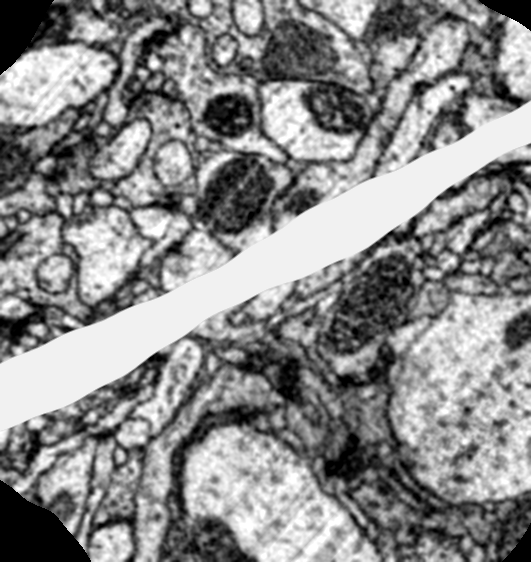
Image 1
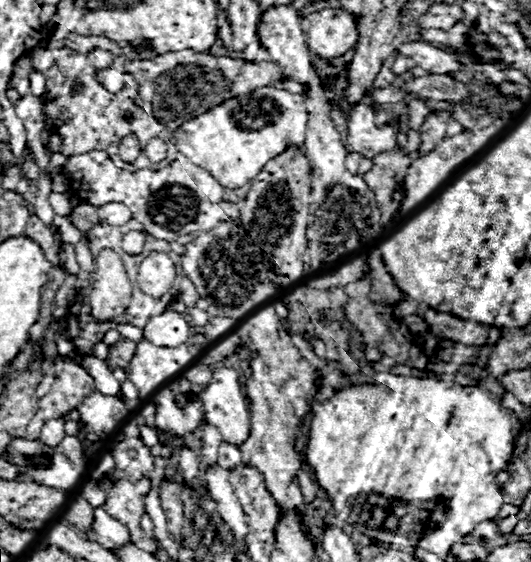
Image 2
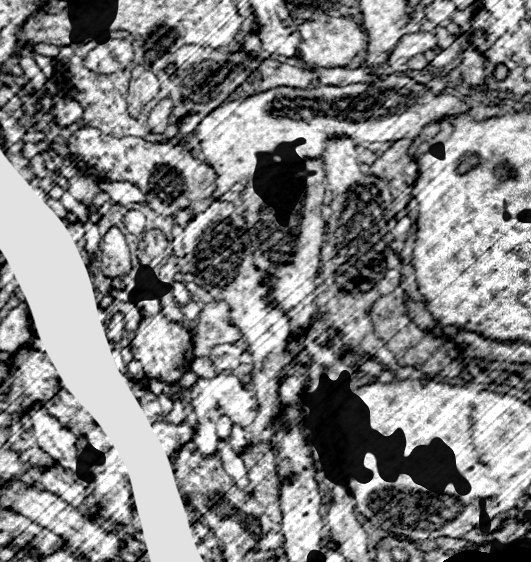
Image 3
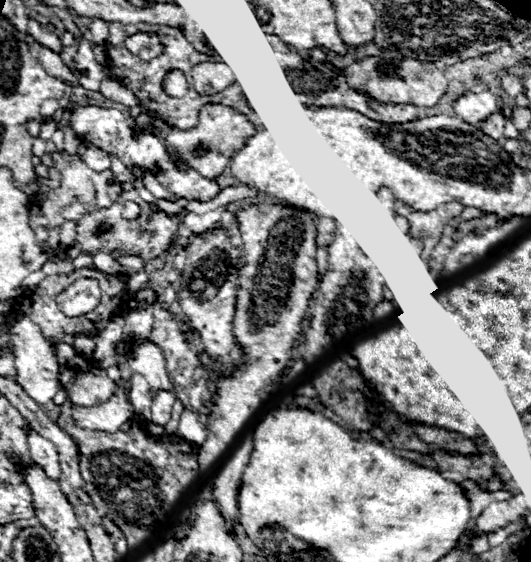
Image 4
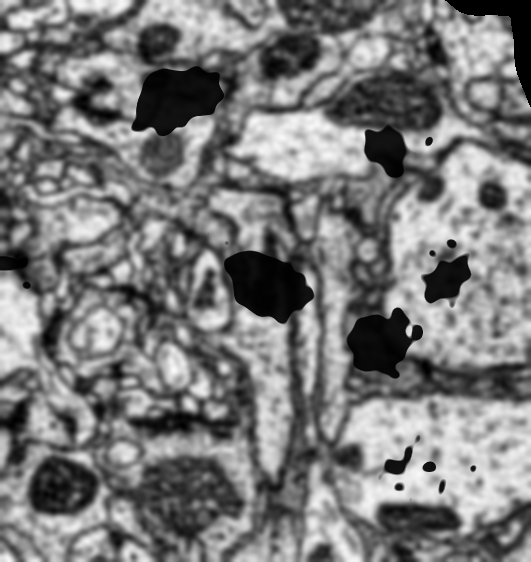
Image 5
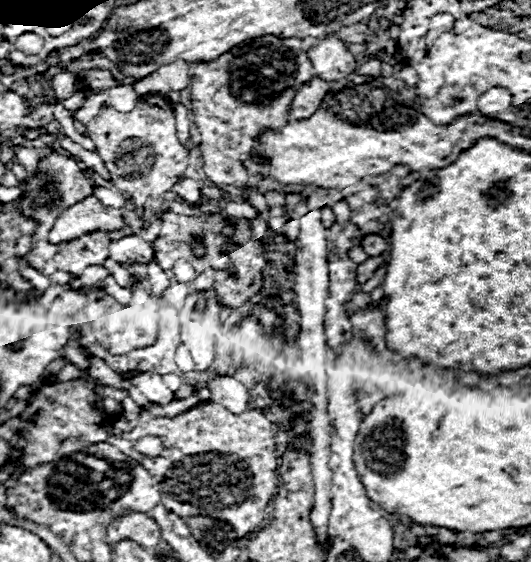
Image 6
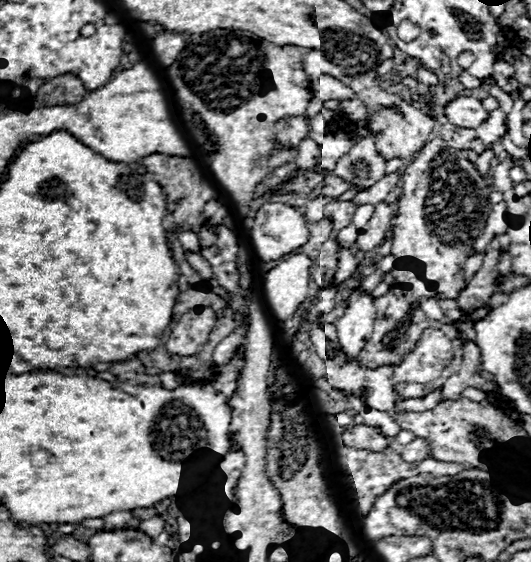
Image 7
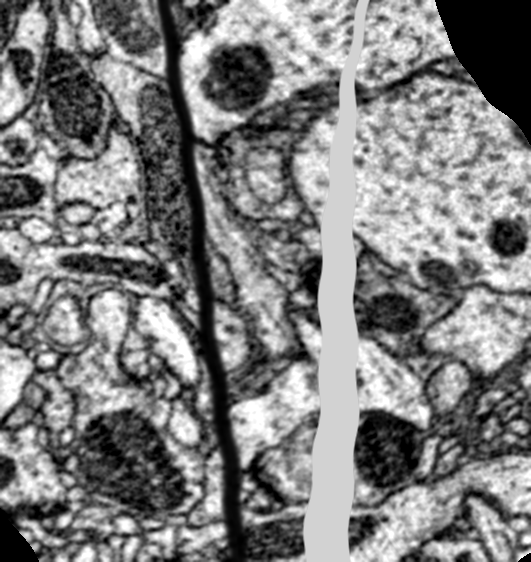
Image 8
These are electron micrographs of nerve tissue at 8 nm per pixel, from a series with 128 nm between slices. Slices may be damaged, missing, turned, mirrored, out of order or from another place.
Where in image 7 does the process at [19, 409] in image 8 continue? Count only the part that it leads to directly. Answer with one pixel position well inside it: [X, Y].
[509, 284]

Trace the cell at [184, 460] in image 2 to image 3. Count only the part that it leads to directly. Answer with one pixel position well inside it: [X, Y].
[224, 395]

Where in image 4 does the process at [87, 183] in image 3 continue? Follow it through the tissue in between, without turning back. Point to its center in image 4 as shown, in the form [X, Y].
[72, 143]

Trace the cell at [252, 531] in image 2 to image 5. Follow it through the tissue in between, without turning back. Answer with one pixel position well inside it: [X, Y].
[197, 478]

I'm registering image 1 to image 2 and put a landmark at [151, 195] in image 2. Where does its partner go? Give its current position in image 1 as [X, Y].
[215, 96]

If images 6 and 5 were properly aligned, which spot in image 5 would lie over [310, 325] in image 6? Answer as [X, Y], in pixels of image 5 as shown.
[303, 333]

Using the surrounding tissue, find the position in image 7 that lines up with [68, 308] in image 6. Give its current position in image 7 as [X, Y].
[418, 320]

